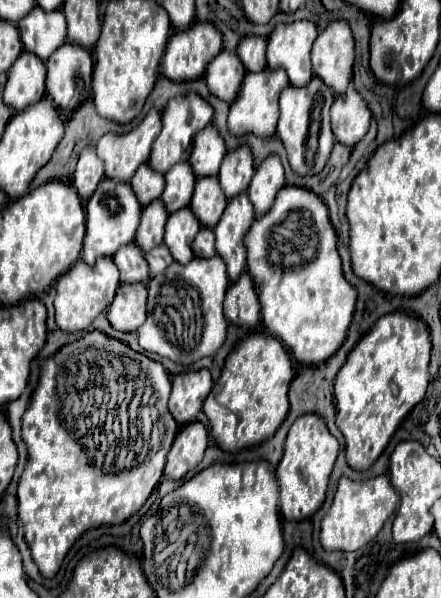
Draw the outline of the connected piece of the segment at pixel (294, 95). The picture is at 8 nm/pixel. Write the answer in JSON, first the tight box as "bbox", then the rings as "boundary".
{"bbox":[277,77,335,175],"boundary":[[[313,77],[307,85],[287,85],[279,97],[279,123],[277,135],[283,141],[289,157],[289,165],[299,175],[315,175],[325,167],[331,147],[335,145],[329,127],[329,107],[333,103],[333,91],[319,79]]]}

